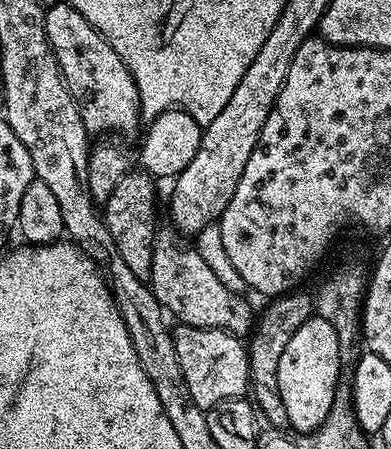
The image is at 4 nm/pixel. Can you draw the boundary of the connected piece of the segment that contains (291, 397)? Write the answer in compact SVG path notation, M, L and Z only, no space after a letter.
M312 315L285 342L281 362L277 362L277 390L281 394L286 423L296 433L312 432L329 414L334 390L344 367L338 354L338 336L332 325L319 315Z

